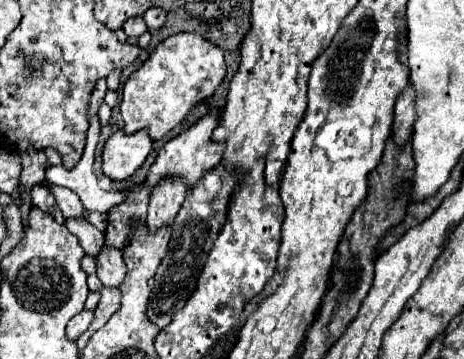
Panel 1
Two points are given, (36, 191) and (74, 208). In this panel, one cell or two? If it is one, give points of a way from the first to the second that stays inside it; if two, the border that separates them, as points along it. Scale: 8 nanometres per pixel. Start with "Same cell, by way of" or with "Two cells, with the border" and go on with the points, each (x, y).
Two cells, with the border (49, 185), (49, 188), (52, 189), (52, 193), (56, 196), (56, 201), (58, 207), (61, 209), (62, 217), (64, 217), (66, 221)

